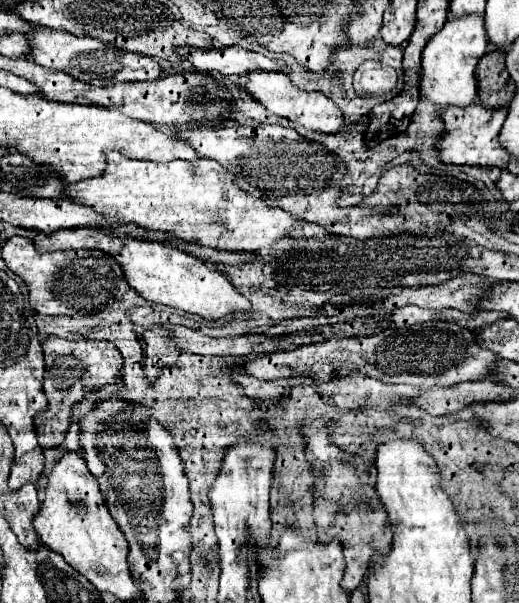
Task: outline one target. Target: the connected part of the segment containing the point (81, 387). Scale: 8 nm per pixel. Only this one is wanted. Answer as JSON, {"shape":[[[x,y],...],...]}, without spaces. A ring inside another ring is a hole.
{"shape":[[[48,337],[44,349],[44,393],[48,397],[48,411],[36,417],[36,433],[42,449],[60,447],[72,423],[72,405],[82,401],[90,391],[100,389],[116,381],[122,369],[122,355],[110,341],[66,341],[60,337]]]}

